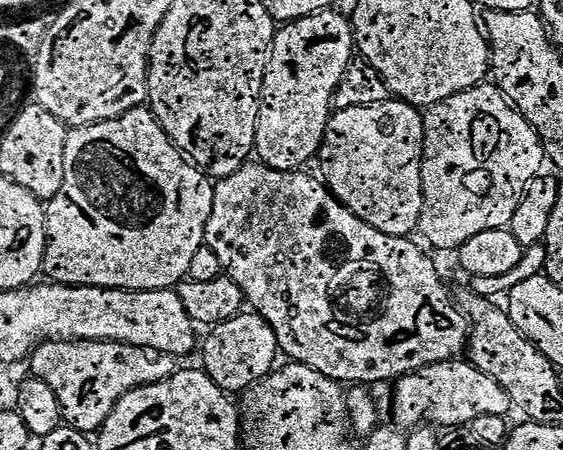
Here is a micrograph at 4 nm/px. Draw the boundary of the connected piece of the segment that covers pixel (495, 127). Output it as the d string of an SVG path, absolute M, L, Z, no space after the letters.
M483 84L429 107L424 114L424 132L420 234L436 249L454 252L480 232L509 227L516 204L520 204L531 180L543 173L542 162L547 161L542 138L526 117L507 102L497 85Z

